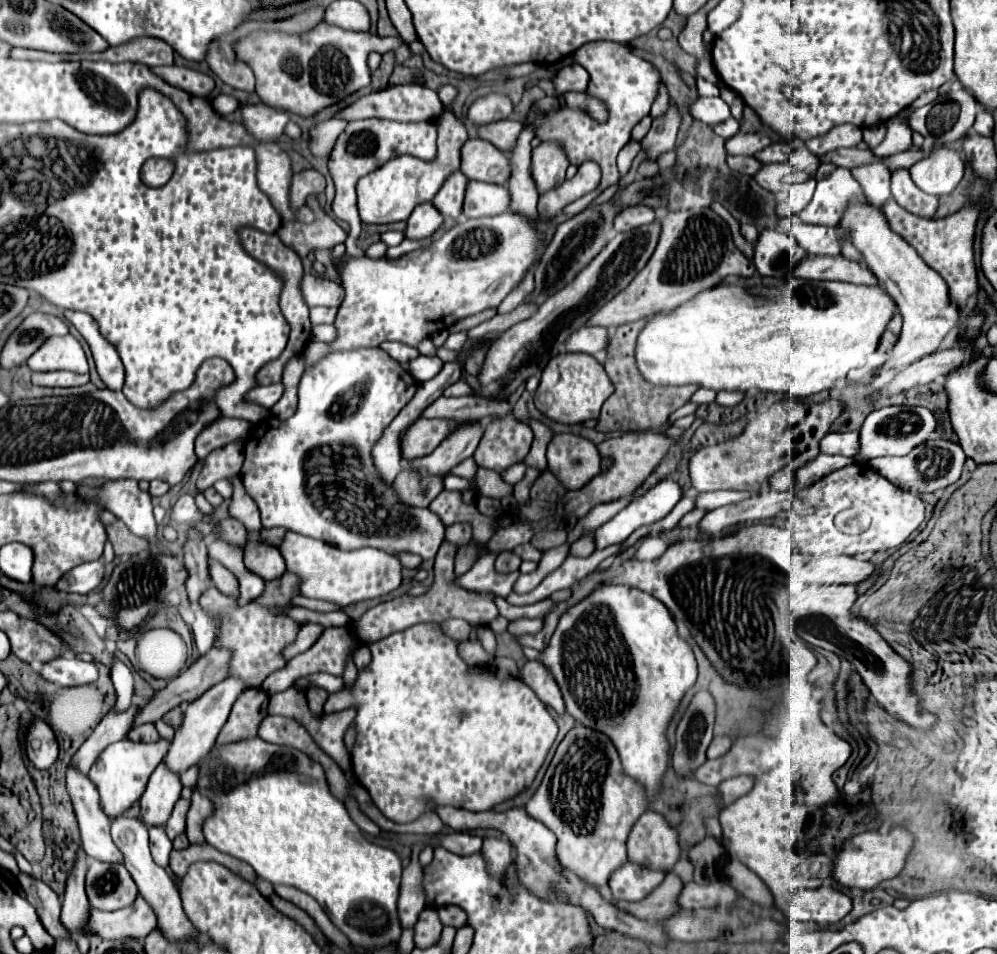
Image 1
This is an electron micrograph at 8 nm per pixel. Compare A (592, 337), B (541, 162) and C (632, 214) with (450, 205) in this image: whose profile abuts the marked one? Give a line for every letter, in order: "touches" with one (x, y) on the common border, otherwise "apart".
A: apart
B: apart
C: apart

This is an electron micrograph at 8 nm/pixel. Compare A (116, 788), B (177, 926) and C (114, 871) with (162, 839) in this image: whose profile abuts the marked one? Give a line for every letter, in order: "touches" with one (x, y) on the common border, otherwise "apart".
A: apart
B: touches (150, 851)
C: apart

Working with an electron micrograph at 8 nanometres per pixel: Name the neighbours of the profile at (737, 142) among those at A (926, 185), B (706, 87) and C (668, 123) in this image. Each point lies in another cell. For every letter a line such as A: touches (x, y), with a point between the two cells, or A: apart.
A: apart
B: apart
C: apart

